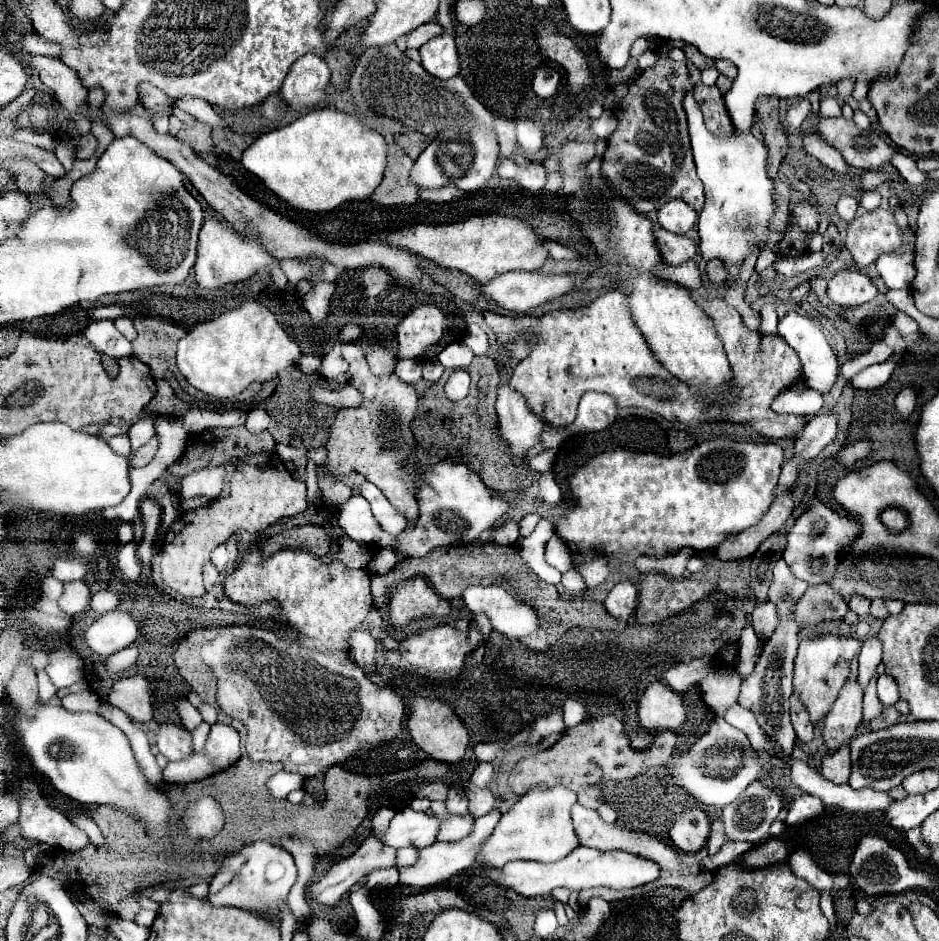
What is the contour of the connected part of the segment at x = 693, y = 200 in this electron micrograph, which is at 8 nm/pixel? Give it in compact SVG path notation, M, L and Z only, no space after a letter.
M666 60L666 64L646 68L638 80L630 84L628 94L614 110L618 128L606 140L608 148L604 152L602 170L608 182L614 184L618 196L628 200L644 214L656 214L666 200L674 198L682 198L696 212L700 212L704 206L702 182L696 176L688 122L682 108L682 100L688 92L694 94L698 106L714 106L716 134L728 134L734 128L720 90L716 86L704 86L700 82L700 70L690 60Z

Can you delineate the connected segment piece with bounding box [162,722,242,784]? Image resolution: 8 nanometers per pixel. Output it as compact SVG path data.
M216 722L206 738L206 754L194 754L182 762L168 762L162 770L162 778L166 784L198 782L232 766L240 756L238 732L230 724Z

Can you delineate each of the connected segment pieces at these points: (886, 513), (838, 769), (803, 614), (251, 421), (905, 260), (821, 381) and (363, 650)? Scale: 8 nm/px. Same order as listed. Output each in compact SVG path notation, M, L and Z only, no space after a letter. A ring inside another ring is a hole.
M884 508L880 512L880 522L892 532L900 532L908 526L908 516L900 508Z
M842 746L822 760L822 776L834 784L848 784L850 778L850 748Z
M828 584L808 586L804 596L796 602L794 618L802 628L812 628L822 620L844 618L848 612L848 604L836 592L828 588Z
M252 410L248 420L246 420L246 428L252 432L252 434L260 434L262 430L266 430L270 424L270 416L264 412L264 410Z
M914 252L882 254L876 260L876 268L888 288L910 288L914 276L916 276Z
M788 312L778 322L778 336L782 336L786 340L786 344L798 354L798 358L802 362L802 376L804 376L806 384L820 394L830 392L830 388L838 380L838 362L836 362L836 356L826 342L826 336L822 334L822 330L810 318L796 314L796 312Z
M354 632L350 642L350 652L354 660L364 670L364 674L374 674L374 654L376 654L376 640L368 632Z

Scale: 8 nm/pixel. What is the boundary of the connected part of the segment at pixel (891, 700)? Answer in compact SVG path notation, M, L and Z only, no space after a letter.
M880 676L878 678L878 698L884 706L892 706L898 700L898 686L894 684L894 680L890 680L890 676Z

